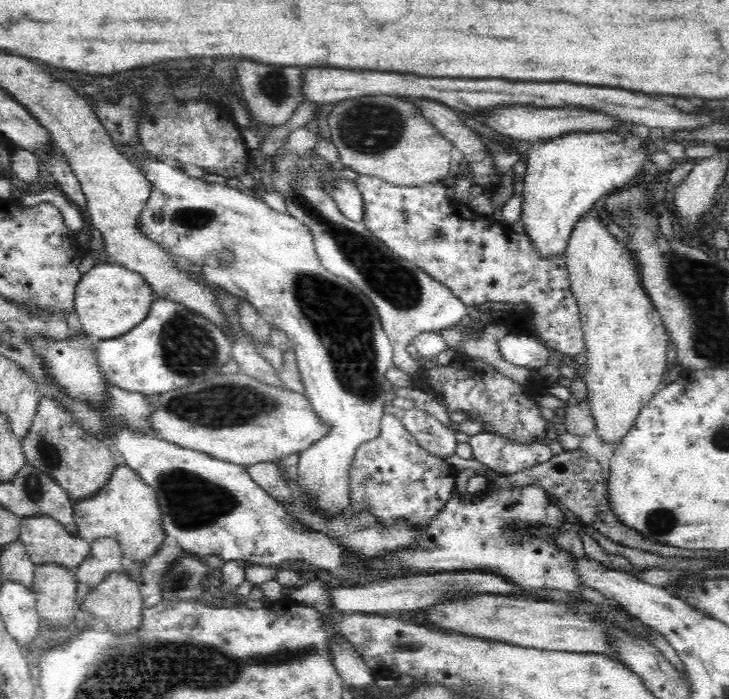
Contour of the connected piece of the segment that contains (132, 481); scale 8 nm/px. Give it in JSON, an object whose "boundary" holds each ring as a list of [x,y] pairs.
{"boundary":[[[117,466],[111,481],[96,497],[76,502],[74,506],[79,538],[89,543],[111,538],[120,545],[123,556],[136,563],[156,554],[166,542],[163,514],[155,490],[127,466]]]}

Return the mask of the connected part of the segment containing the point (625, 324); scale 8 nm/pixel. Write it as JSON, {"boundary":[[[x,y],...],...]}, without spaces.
{"boundary":[[[594,211],[588,212],[576,224],[564,251],[568,259],[569,283],[576,297],[584,338],[586,362],[583,382],[587,388],[588,400],[585,407],[594,421],[596,439],[602,445],[617,447],[632,428],[640,409],[664,384],[664,375],[668,373],[669,365],[666,350],[671,338],[664,329],[660,316],[641,290],[633,262],[623,244],[616,242],[607,233]]]}

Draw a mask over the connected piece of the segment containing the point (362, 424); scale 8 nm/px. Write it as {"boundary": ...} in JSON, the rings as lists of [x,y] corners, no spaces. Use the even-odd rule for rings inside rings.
{"boundary":[[[148,156],[139,164],[143,166],[144,173],[155,182],[154,192],[135,224],[141,236],[165,254],[202,265],[203,278],[207,283],[218,285],[237,296],[248,307],[254,308],[258,317],[273,330],[282,331],[296,343],[295,354],[305,394],[316,413],[334,423],[334,430],[331,436],[299,454],[298,463],[292,472],[292,485],[295,486],[299,501],[308,506],[309,512],[317,518],[333,522],[336,518],[344,517],[351,509],[345,470],[352,462],[354,451],[370,438],[376,438],[384,416],[381,404],[396,400],[416,401],[416,408],[444,425],[451,422],[449,412],[440,405],[434,393],[410,387],[394,389],[384,378],[388,370],[393,368],[393,348],[381,326],[375,305],[358,285],[324,268],[316,251],[314,235],[307,226],[286,213],[272,210],[262,199],[252,197],[249,191],[241,187],[206,184],[186,175],[180,168]],[[224,248],[234,253],[228,268],[220,268],[216,263],[218,252],[222,252]]]}

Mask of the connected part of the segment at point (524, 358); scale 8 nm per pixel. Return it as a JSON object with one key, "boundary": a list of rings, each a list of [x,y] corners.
{"boundary":[[[506,334],[496,340],[498,354],[508,364],[539,370],[548,360],[554,366],[563,364],[554,354],[548,352],[535,338],[522,334]]]}

